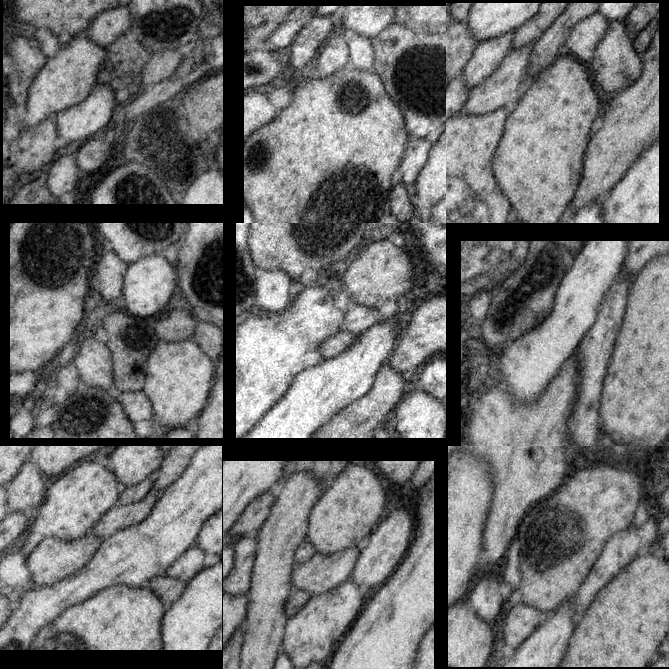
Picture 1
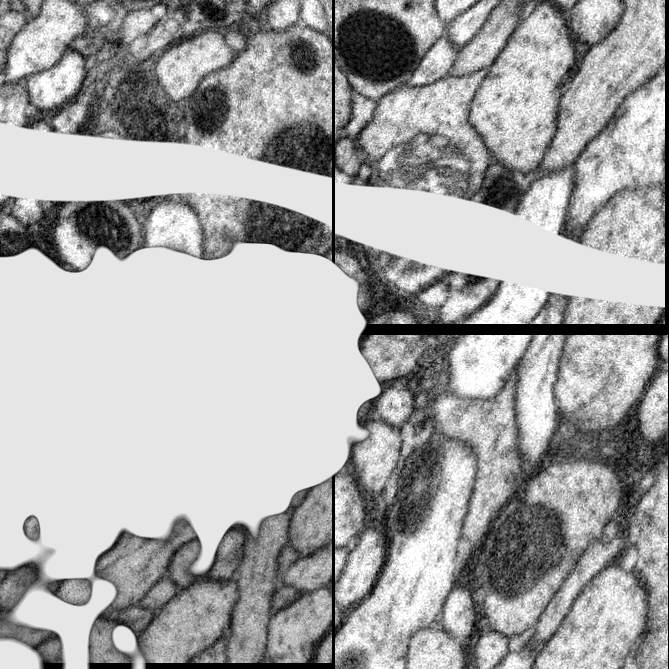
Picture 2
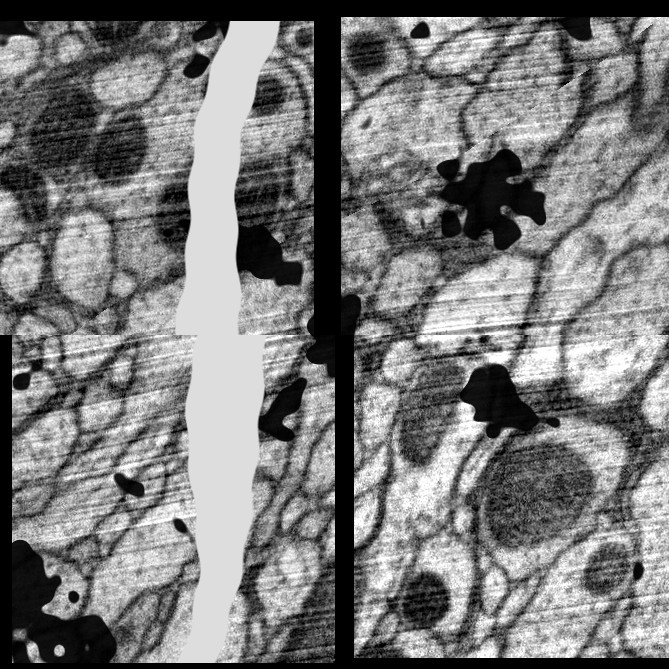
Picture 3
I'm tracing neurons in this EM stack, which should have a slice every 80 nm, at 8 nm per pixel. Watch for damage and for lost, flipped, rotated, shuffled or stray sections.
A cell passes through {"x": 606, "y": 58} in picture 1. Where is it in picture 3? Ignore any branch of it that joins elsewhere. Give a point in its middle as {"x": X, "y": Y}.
{"x": 613, "y": 73}

